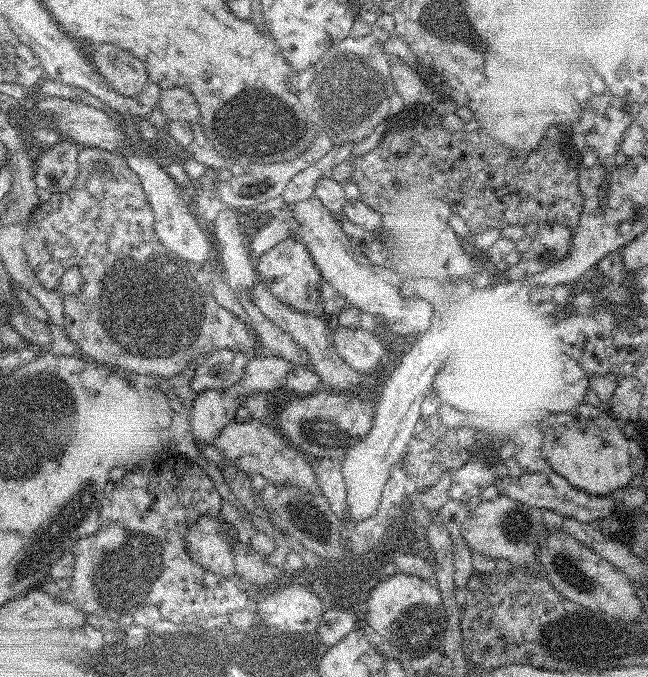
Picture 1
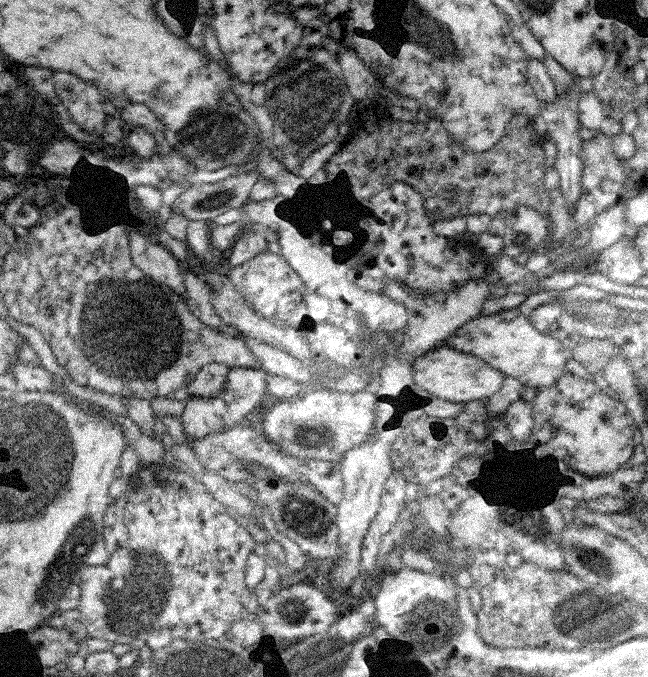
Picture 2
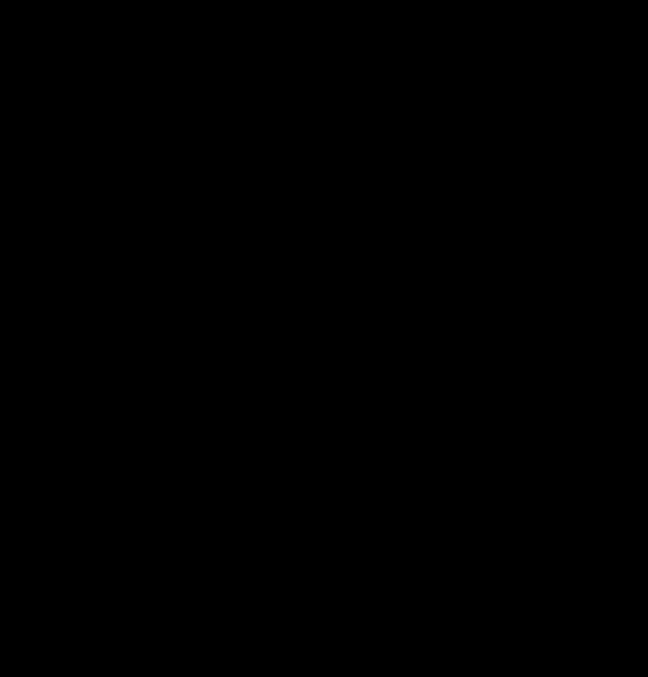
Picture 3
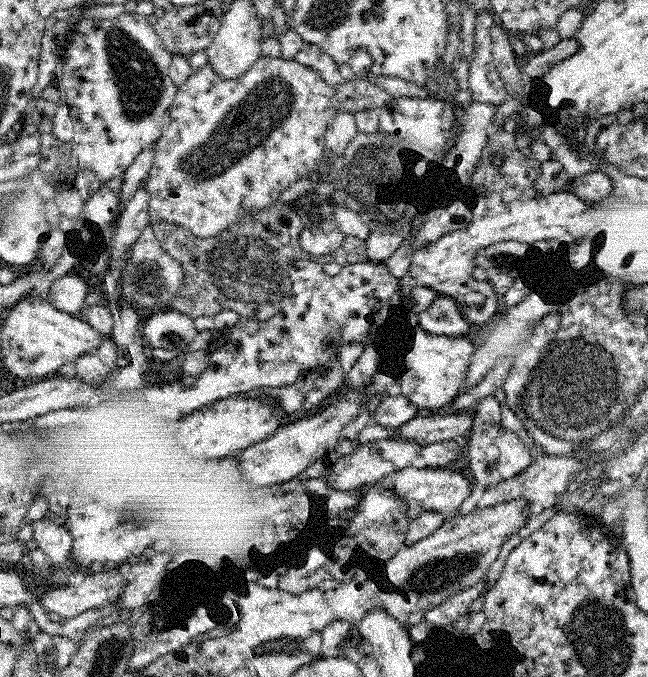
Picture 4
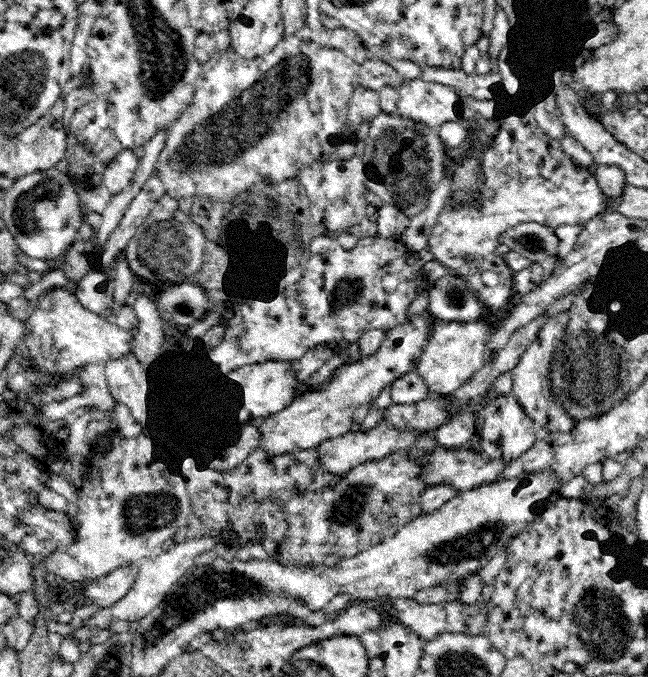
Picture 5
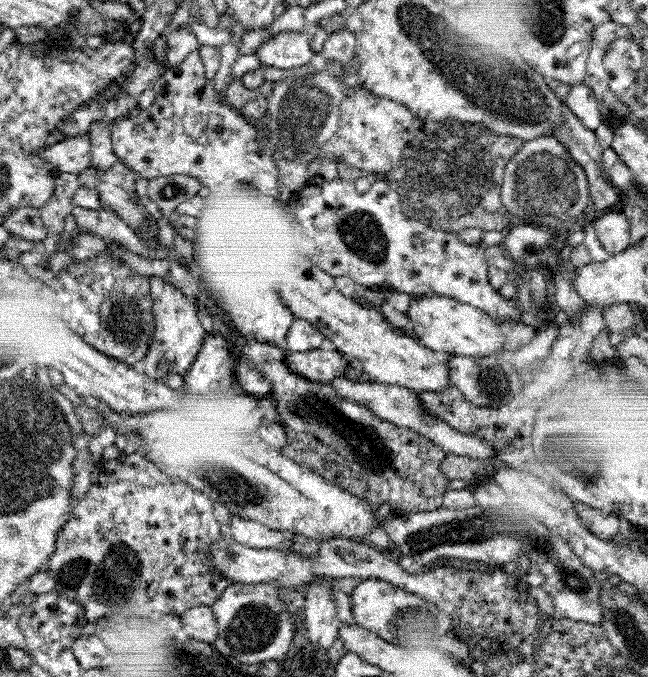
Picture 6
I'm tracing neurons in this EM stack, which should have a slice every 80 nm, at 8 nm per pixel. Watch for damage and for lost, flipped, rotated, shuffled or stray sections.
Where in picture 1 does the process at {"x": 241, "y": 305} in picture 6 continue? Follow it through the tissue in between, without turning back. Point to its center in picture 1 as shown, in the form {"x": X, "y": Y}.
{"x": 288, "y": 271}

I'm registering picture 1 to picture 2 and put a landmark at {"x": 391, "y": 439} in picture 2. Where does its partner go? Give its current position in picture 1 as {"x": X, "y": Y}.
{"x": 398, "y": 441}

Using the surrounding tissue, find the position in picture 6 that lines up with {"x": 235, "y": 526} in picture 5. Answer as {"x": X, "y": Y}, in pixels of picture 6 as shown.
{"x": 482, "y": 467}

